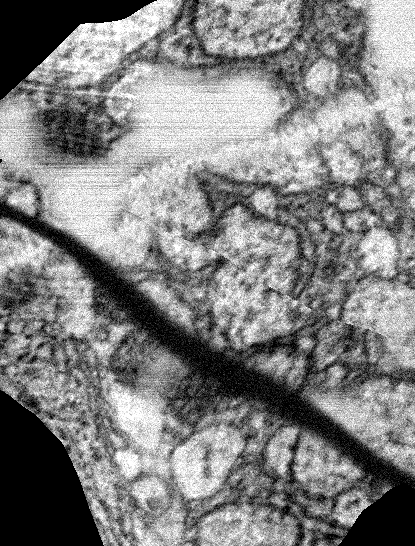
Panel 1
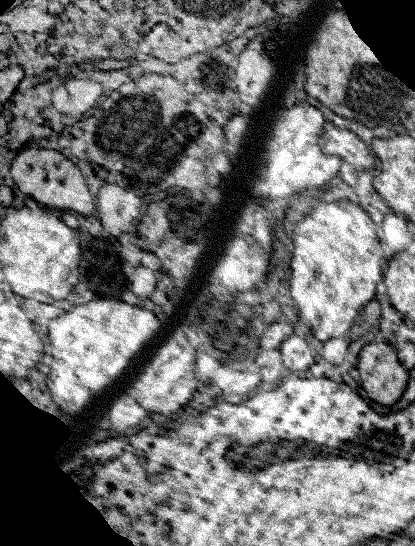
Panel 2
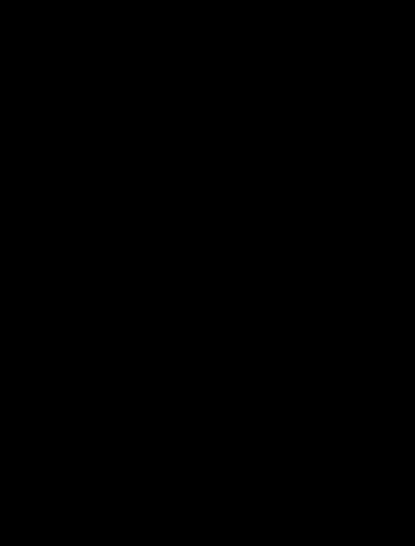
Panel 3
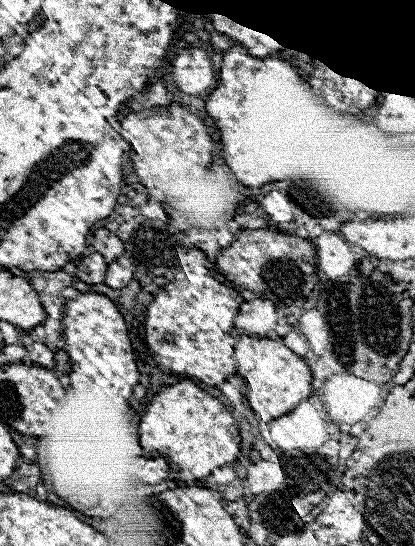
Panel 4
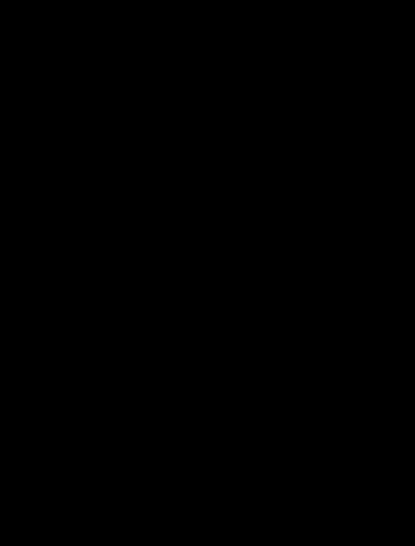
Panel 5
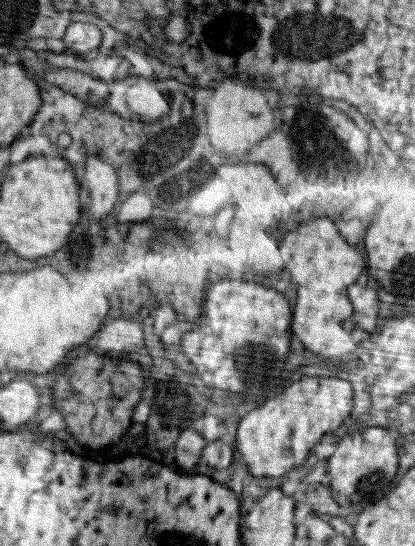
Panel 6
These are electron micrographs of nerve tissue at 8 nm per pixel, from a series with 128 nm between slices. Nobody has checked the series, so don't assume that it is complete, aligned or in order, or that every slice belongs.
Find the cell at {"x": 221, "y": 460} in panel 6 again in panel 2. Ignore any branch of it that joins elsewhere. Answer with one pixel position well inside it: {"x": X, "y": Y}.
{"x": 298, "y": 355}

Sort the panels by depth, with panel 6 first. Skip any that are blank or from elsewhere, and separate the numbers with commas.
6, 4, 2, 1

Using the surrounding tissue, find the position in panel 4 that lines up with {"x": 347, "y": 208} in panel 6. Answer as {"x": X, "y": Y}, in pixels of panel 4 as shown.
{"x": 234, "y": 482}

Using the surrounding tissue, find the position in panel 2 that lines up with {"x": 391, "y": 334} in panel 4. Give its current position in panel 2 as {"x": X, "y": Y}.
{"x": 127, "y": 115}

